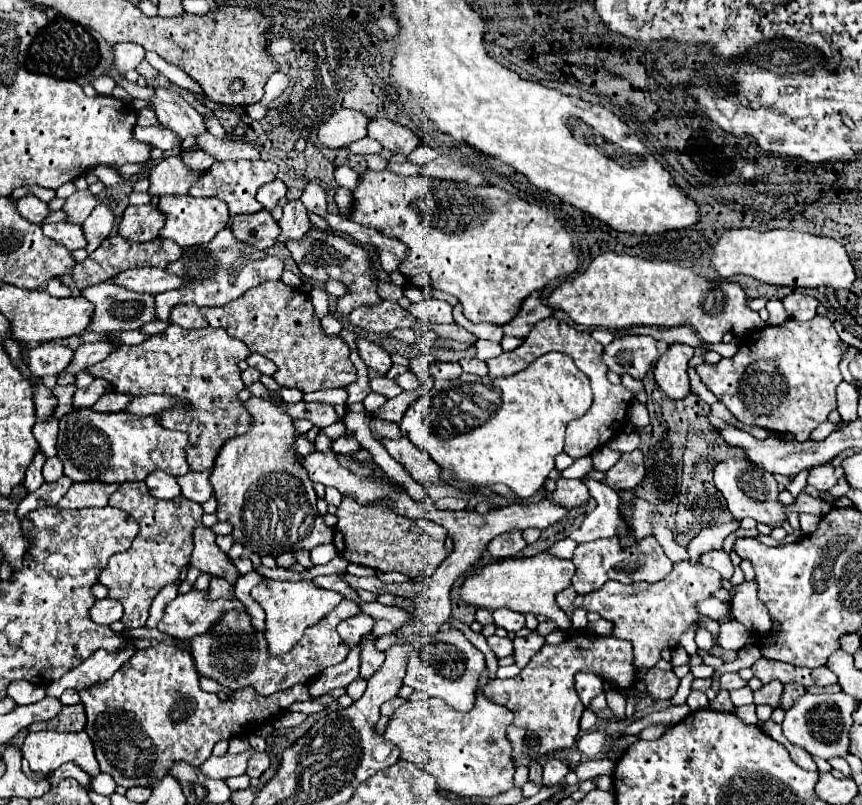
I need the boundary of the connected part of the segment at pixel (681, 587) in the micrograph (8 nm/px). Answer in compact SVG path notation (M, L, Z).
M679 562L679 564L675 564L673 566L673 570L663 578L663 580L659 580L659 582L653 582L653 584L647 584L647 582L639 582L639 584L621 584L621 582L607 582L605 586L603 586L603 590L597 590L597 592L591 592L591 594L587 594L587 596L577 596L577 600L573 602L575 604L575 608L587 608L589 612L599 612L605 620L609 620L615 628L613 628L613 636L615 638L621 638L621 640L629 640L631 642L631 646L633 646L633 658L635 658L635 666L637 668L653 668L659 660L661 660L661 650L665 650L665 648L669 648L669 650L673 650L677 644L679 644L679 636L683 634L683 630L685 628L689 628L689 626L695 626L695 628L699 628L699 624L697 624L697 618L699 618L699 612L695 610L695 602L697 600L703 600L703 598L707 598L707 596L711 596L713 592L717 592L717 590L721 590L721 574L719 572L715 572L715 570L711 570L711 568L707 568L707 566L703 566L703 564L691 564L691 562Z

